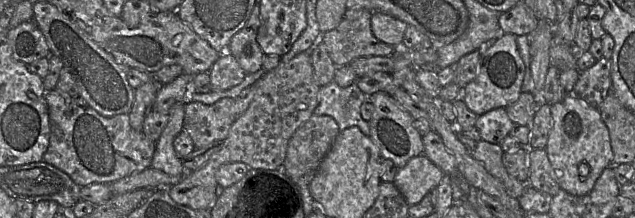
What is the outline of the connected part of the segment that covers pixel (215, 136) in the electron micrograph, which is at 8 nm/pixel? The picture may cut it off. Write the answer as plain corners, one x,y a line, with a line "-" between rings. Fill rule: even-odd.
222,98
212,105
196,101
185,103
183,127
195,148
226,139
236,120
234,104
233,98

